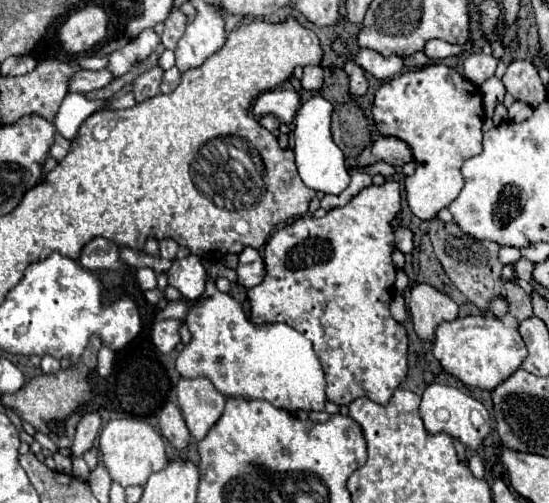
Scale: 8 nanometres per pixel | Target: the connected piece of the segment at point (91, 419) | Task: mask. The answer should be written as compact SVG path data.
M87 413L81 423L77 425L77 433L75 433L75 441L73 441L73 455L81 457L87 449L93 449L95 437L99 435L101 429L101 417L97 413Z

